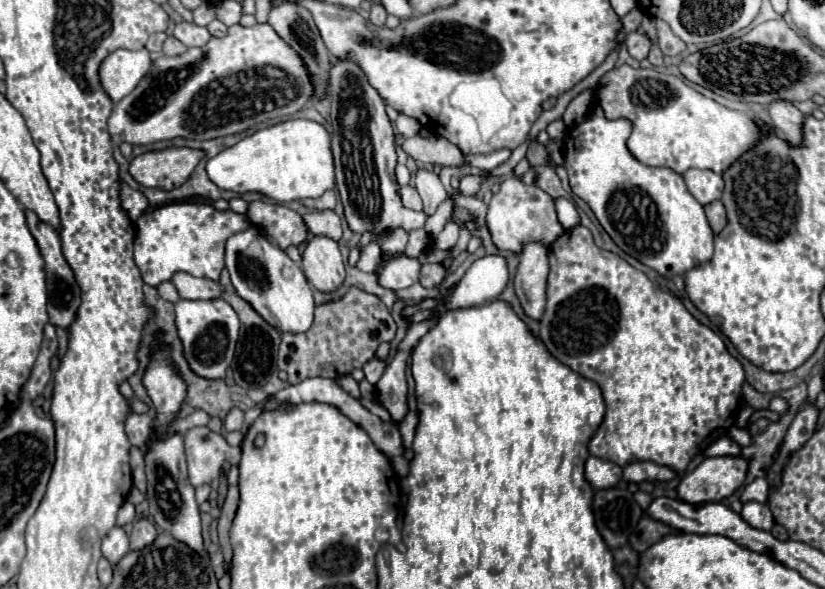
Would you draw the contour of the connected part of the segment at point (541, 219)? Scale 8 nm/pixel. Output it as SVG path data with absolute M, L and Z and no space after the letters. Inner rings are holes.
M519 175L507 177L501 183L499 191L491 197L487 211L487 229L491 233L493 245L499 251L511 251L517 255L529 243L541 243L543 247L549 247L565 231L565 227L557 219L553 197L539 187L525 185Z

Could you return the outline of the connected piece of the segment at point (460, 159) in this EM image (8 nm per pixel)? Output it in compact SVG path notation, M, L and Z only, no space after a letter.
M401 135L395 137L397 145L401 145L415 161L439 165L439 167L463 167L465 165L465 155L463 151L449 143L445 137L411 137L403 139Z

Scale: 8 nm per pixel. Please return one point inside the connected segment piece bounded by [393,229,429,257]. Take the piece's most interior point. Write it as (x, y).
(418, 240)

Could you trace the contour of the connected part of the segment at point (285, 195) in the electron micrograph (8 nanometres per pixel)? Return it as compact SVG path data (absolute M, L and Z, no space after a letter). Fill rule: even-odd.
M291 119L285 123L277 123L273 127L261 129L241 139L237 145L223 149L219 155L209 159L209 179L221 189L235 191L235 193L257 191L279 203L305 199L305 197L321 197L325 191L335 189L335 165L333 165L333 153L331 153L331 137L327 129L317 121Z

